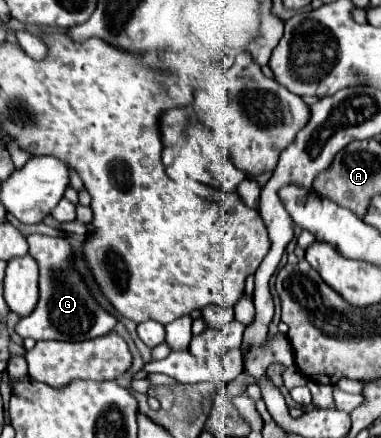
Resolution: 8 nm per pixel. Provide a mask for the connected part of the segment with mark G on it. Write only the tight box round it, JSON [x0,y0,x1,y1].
[16,235,118,341]

